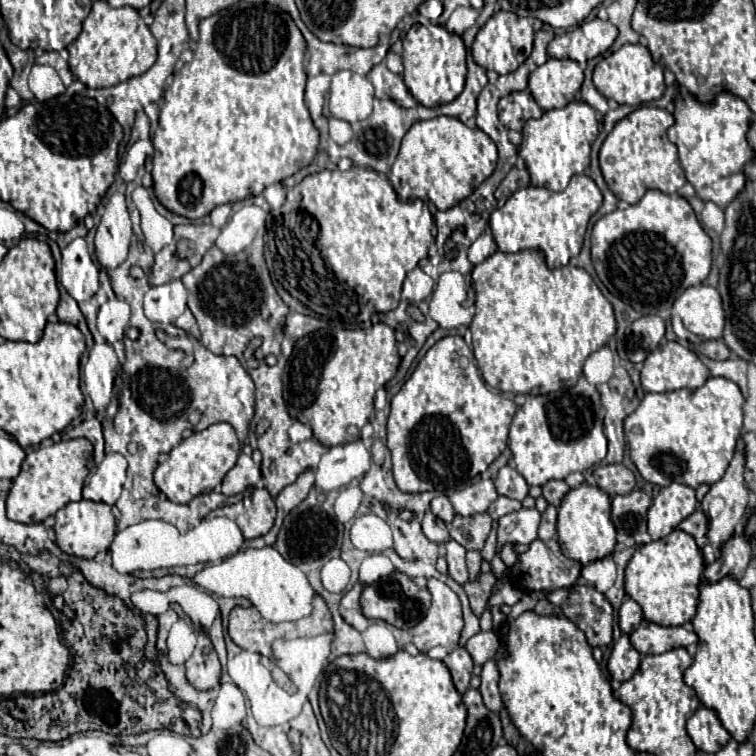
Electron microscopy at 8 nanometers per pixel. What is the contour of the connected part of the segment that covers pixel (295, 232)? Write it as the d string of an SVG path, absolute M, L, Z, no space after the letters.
M352 166L346 172L322 170L322 172L306 176L300 184L296 184L288 192L288 198L282 204L282 208L276 210L276 212L270 212L270 216L274 216L274 220L268 220L270 228L266 228L266 234L264 234L264 258L266 258L272 282L278 290L280 298L294 312L300 312L300 314L306 314L306 316L312 316L312 318L320 318L320 320L328 320L328 322L340 324L344 328L360 328L370 320L372 314L394 310L400 302L400 290L402 290L402 282L404 282L406 274L410 270L414 270L422 258L428 256L428 246L434 242L434 236L432 236L434 218L432 218L428 206L422 200L414 200L414 202L408 202L408 204L400 202L394 188L390 186L390 182L386 178L382 178L372 168L360 168L360 166Z

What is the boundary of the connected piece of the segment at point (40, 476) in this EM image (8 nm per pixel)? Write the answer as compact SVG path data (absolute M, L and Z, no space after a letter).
M86 438L64 440L50 446L40 446L28 450L20 474L12 480L14 486L6 500L8 518L14 522L30 524L42 522L48 516L54 516L68 502L76 502L82 498L84 478L92 468L92 444Z

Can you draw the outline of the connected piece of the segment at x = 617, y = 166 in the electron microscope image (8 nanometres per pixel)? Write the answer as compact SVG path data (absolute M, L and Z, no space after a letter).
M640 106L614 126L600 148L600 170L614 196L628 204L636 204L646 190L656 188L666 194L676 194L686 184L676 146L666 136L672 124L674 116L668 110Z

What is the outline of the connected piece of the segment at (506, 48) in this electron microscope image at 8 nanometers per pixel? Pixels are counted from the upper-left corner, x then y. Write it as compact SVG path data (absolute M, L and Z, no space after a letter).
M502 10L496 12L476 34L476 40L472 44L474 62L498 74L514 72L532 52L532 42L534 42L532 24L534 24L532 18L520 18L520 16L514 16L514 12L502 12Z

